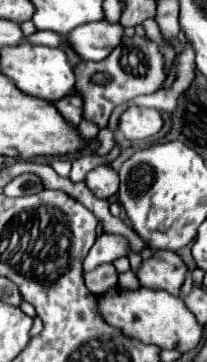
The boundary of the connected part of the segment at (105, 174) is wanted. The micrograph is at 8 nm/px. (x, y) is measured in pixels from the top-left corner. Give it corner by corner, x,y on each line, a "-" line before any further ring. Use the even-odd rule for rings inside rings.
99,165
93,171
89,171
85,183
95,197
109,199
119,189
119,175
111,165

